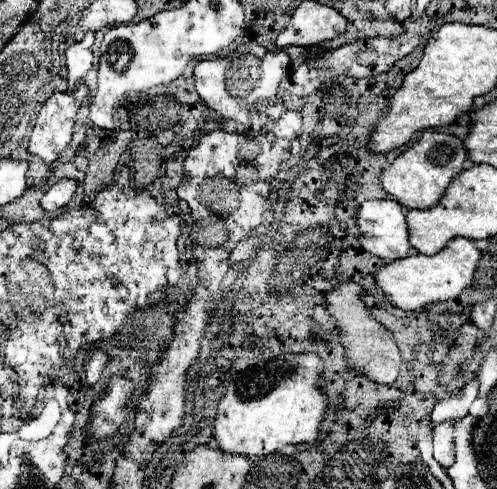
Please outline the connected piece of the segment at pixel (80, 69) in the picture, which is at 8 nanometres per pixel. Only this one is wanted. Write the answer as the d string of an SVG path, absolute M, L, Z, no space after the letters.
M86 32L86 36L72 44L66 50L66 66L68 66L68 88L74 90L78 80L86 76L86 72L92 68L92 42L94 42L94 32Z

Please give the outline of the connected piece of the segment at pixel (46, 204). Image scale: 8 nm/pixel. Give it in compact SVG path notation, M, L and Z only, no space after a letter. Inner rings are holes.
M62 178L62 180L58 180L58 182L42 196L42 200L40 200L42 208L44 208L46 212L56 212L56 210L64 208L64 206L70 202L70 198L74 196L76 188L78 188L78 184L76 184L74 178Z

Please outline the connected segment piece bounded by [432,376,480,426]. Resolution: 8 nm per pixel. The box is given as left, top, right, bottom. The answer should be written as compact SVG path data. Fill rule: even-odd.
M474 376L460 390L438 400L438 404L432 410L432 426L440 424L444 420L464 418L468 414L468 408L472 406L472 402L478 396L478 388L480 388L480 380L478 380L478 376Z

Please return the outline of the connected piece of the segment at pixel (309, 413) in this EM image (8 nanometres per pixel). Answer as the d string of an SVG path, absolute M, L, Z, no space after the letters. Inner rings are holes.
M286 354L256 364L230 382L216 408L214 440L226 454L266 456L288 444L310 442L318 438L318 426L326 416L328 402L318 388L324 360L316 354Z

